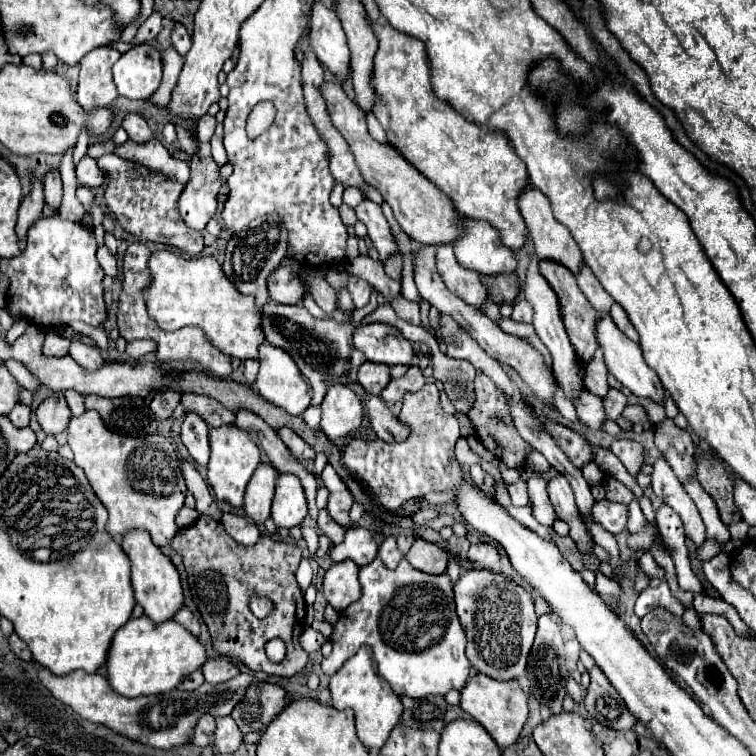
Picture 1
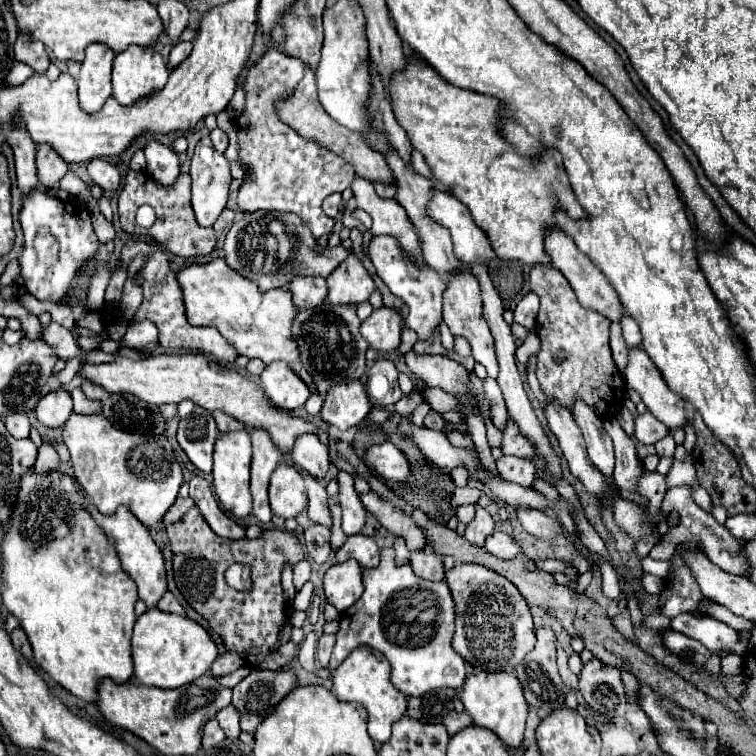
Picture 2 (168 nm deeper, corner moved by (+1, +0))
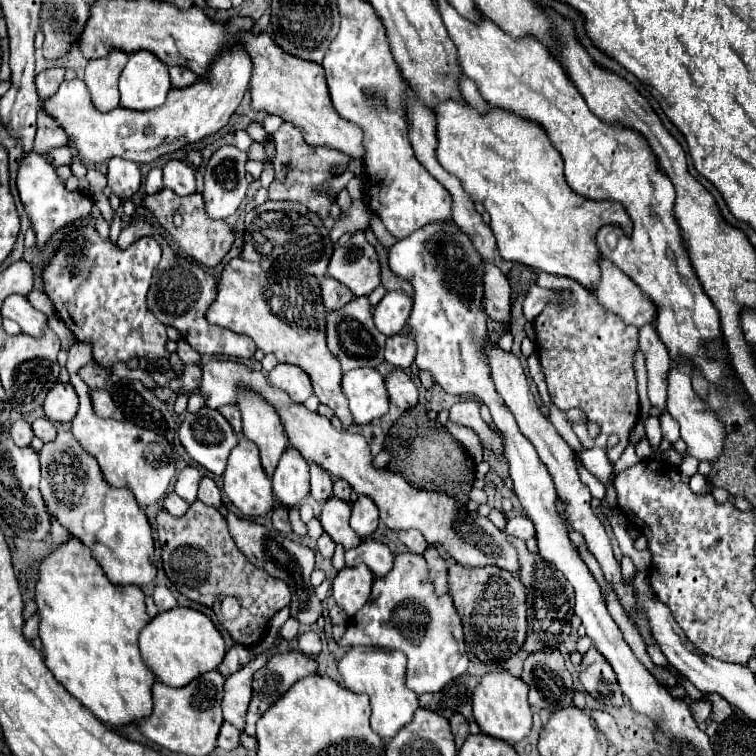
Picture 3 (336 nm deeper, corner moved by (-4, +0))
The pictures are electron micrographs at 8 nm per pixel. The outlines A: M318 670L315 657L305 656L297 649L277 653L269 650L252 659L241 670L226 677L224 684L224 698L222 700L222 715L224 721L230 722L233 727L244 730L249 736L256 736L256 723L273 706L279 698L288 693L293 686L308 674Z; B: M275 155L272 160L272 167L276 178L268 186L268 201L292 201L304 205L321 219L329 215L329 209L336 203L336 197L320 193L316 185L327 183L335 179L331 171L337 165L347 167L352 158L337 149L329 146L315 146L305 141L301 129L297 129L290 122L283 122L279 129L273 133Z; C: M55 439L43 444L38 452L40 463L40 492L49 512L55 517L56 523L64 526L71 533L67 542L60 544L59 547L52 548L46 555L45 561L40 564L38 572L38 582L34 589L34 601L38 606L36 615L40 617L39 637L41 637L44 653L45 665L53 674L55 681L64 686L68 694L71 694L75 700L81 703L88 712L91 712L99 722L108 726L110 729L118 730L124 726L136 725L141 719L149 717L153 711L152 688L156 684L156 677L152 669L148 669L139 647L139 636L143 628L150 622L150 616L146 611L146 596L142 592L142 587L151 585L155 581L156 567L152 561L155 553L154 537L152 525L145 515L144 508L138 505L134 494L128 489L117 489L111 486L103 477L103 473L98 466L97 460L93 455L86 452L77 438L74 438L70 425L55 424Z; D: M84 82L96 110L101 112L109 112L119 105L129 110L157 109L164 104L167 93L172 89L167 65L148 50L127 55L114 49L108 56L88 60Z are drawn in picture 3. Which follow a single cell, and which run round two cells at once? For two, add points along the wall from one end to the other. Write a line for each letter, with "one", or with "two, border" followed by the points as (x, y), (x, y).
A: two, border (271, 652), (266, 662), (253, 675), (251, 699), (246, 709), (244, 729)
B: one
C: two, border (72, 535), (90, 550), (111, 582), (141, 587)
D: two, border (129, 55), (118, 77), (117, 86), (120, 104)

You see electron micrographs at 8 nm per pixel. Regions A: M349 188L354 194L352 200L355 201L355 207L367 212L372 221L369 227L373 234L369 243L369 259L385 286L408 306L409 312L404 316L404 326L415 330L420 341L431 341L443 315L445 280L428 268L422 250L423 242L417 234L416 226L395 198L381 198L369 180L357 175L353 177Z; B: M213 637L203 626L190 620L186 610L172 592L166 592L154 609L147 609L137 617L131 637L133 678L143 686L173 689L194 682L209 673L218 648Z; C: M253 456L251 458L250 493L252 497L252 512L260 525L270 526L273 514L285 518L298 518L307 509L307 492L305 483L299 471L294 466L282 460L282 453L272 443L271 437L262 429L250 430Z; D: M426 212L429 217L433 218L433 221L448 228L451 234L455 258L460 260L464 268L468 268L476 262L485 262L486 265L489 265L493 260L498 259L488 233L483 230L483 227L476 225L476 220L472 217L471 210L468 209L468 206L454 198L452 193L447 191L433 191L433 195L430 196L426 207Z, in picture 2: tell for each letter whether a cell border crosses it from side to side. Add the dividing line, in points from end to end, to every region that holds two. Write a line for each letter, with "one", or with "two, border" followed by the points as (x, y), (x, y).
A: two, border (373, 235), (389, 235), (405, 257), (416, 265), (427, 268)
B: two, border (155, 608), (170, 612), (185, 616)
C: two, border (281, 459), (271, 474), (267, 490), (269, 508), (273, 513)
D: one

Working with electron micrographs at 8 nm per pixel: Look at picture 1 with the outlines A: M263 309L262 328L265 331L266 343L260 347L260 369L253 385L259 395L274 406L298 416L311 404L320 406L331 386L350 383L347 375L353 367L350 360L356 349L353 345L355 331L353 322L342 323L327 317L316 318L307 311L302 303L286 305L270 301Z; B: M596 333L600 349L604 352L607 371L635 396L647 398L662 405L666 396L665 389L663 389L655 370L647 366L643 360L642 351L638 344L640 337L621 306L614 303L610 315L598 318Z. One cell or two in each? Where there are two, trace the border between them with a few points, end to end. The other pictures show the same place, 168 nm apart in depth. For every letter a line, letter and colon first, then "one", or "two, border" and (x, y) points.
A: two, border (266, 343), (280, 347), (294, 361), (311, 387), (311, 403)
B: two, border (610, 315), (612, 321), (629, 338), (637, 343)

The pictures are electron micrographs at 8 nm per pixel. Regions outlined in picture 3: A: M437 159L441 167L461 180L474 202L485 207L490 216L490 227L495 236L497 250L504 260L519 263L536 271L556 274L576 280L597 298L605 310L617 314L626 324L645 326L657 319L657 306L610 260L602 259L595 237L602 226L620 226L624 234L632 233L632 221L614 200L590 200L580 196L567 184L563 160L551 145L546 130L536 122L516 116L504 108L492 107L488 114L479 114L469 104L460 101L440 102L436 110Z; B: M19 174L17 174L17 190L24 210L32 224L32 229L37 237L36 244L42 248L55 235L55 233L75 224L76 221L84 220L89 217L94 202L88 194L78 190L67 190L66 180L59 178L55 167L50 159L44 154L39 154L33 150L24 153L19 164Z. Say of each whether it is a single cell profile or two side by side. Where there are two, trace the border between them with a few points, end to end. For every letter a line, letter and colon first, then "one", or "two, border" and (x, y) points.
A: two, border (602, 259), (598, 263), (600, 278), (595, 291), (592, 293)
B: one

